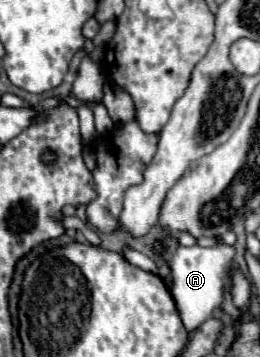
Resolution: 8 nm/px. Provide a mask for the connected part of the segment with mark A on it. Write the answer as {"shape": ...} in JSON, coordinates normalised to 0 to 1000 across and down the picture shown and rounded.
{"shape":[[[742,686],[742,692],[681,692],[673,714],[658,720],[650,731],[650,754],[665,776],[658,826],[673,838],[704,910],[727,933],[750,927],[827,871],[850,866],[858,821],[865,821],[865,782],[873,782],[900,706],[904,695],[877,686],[842,686],[842,692]]]}

